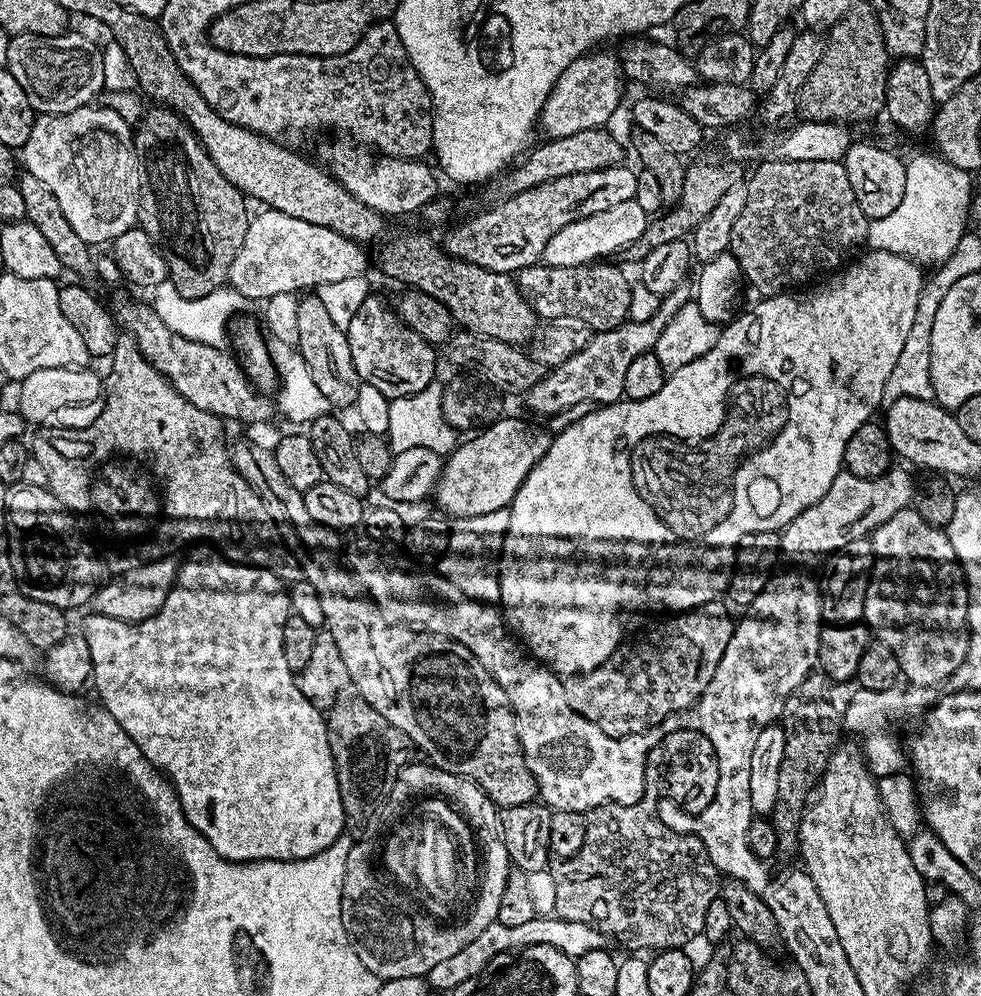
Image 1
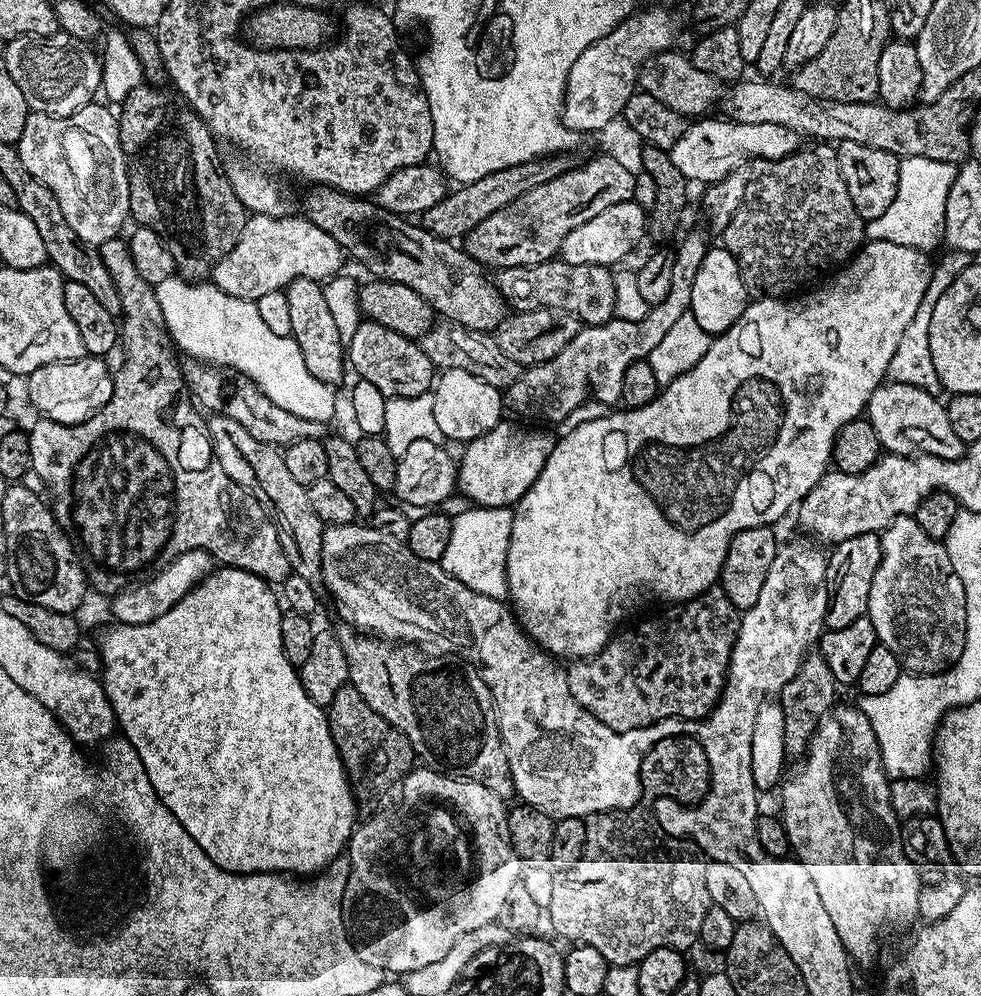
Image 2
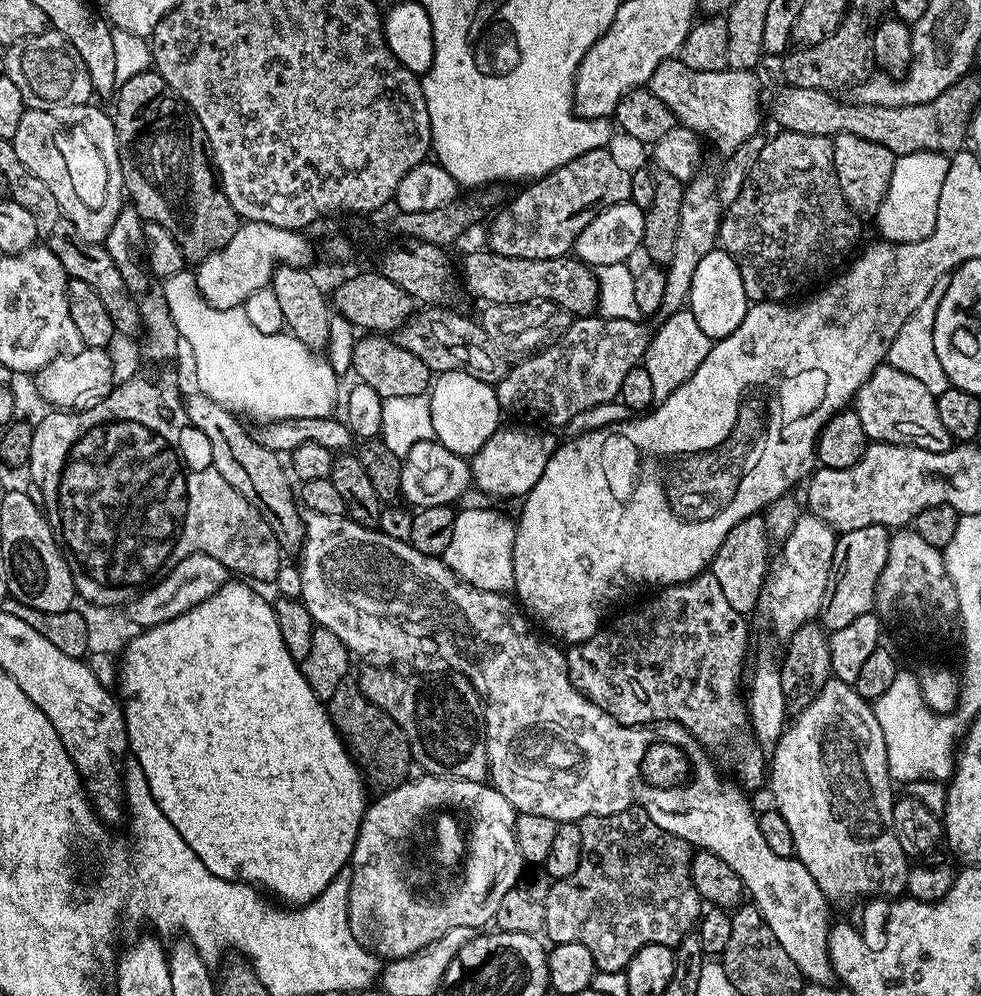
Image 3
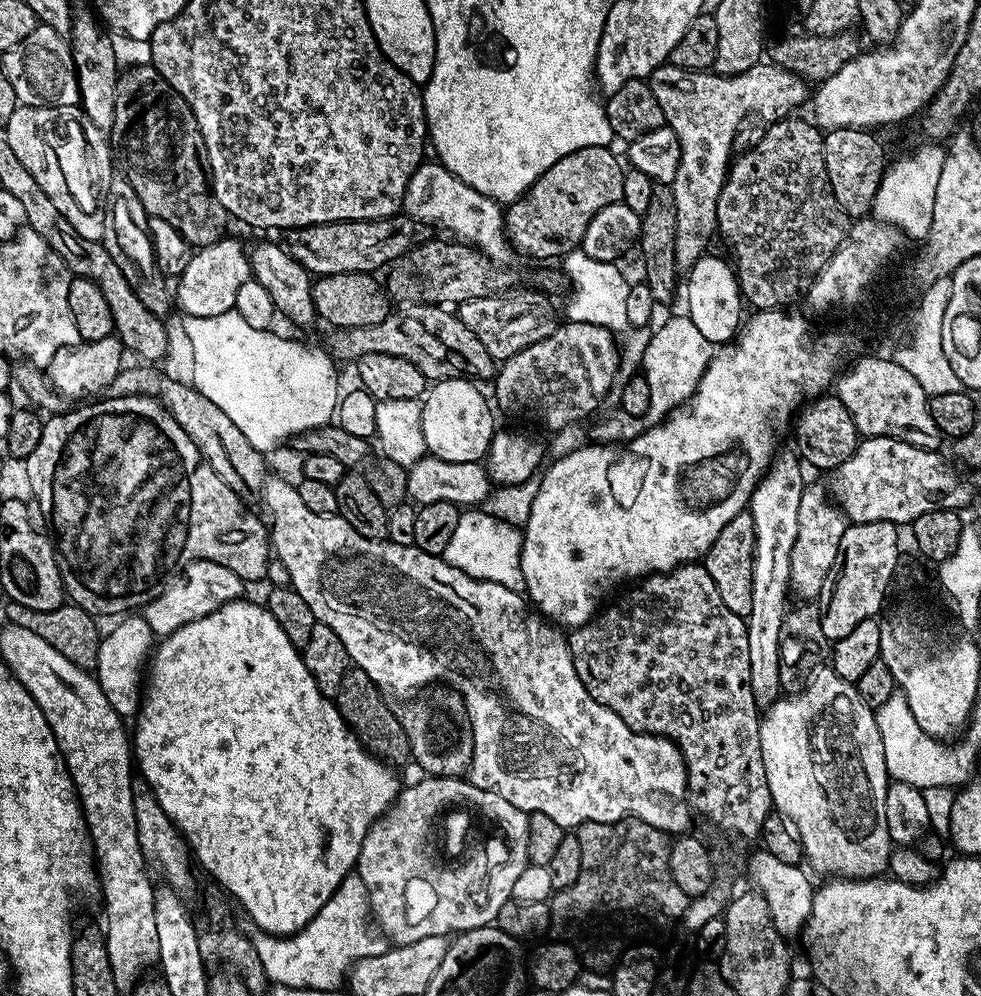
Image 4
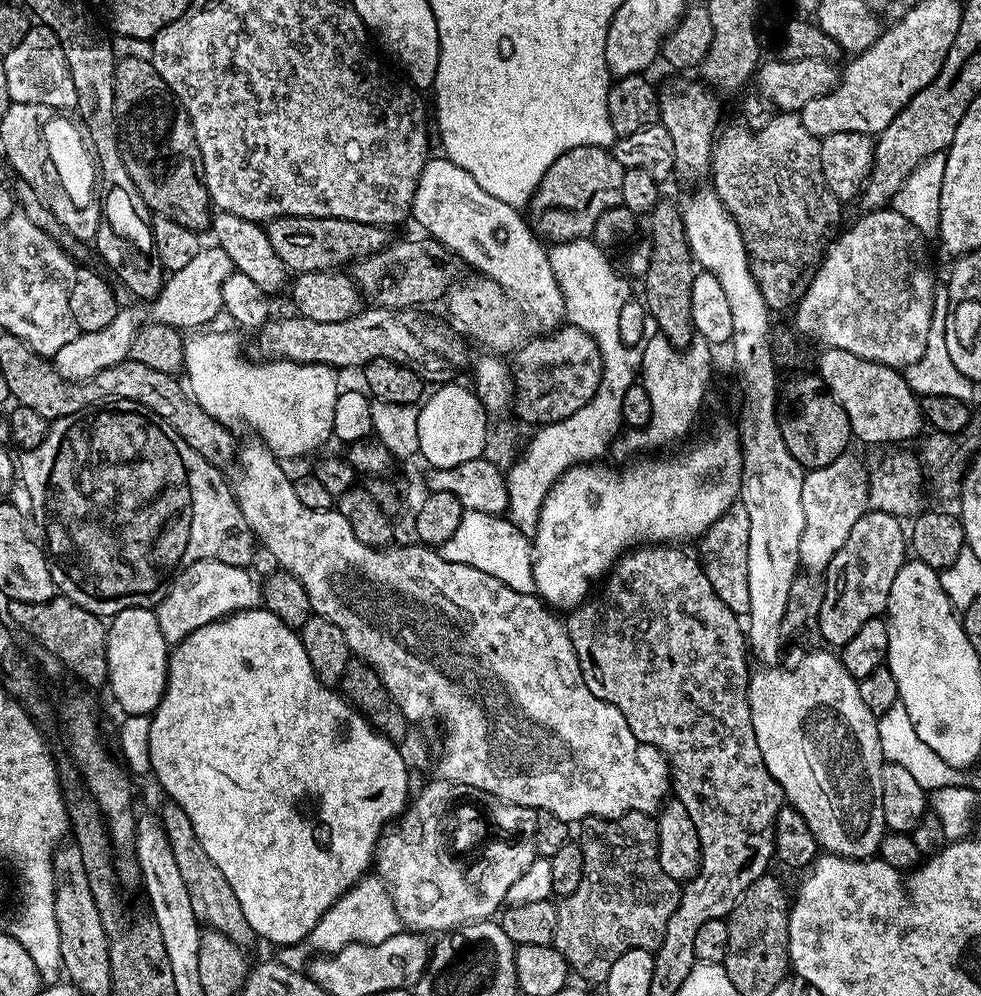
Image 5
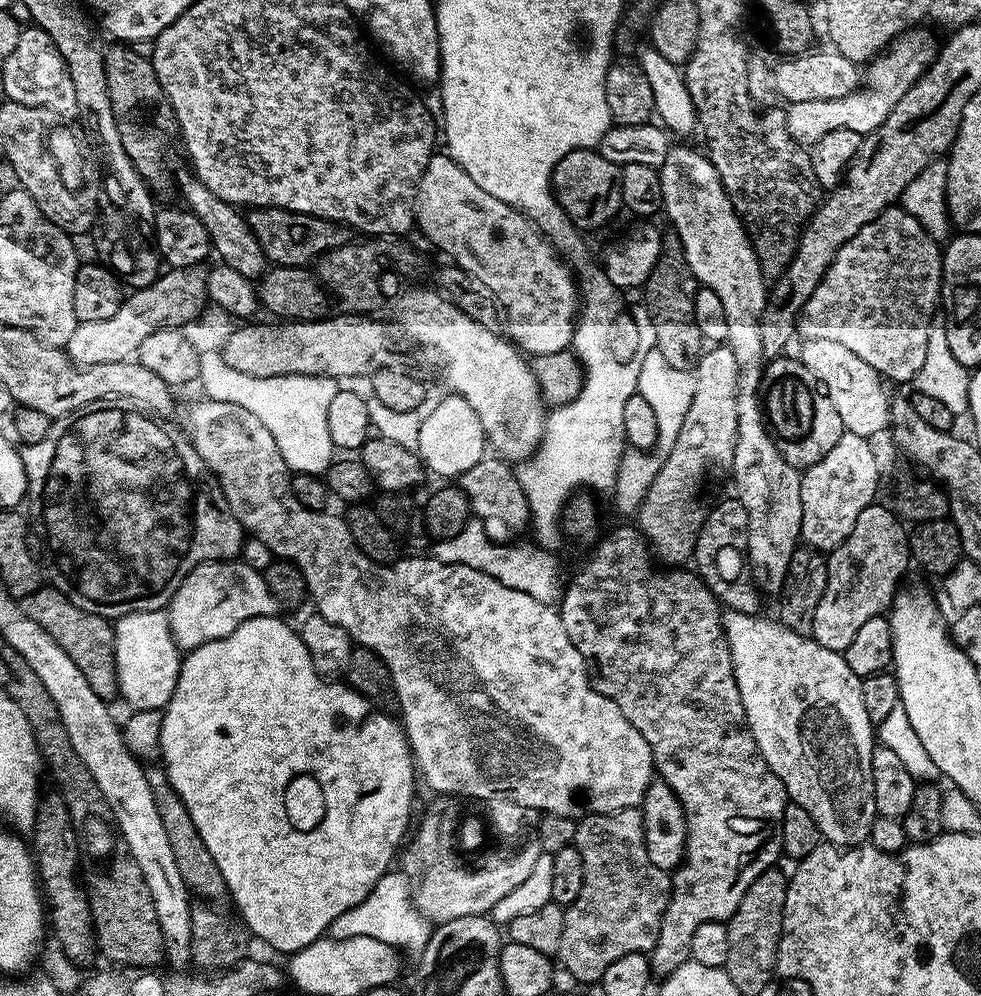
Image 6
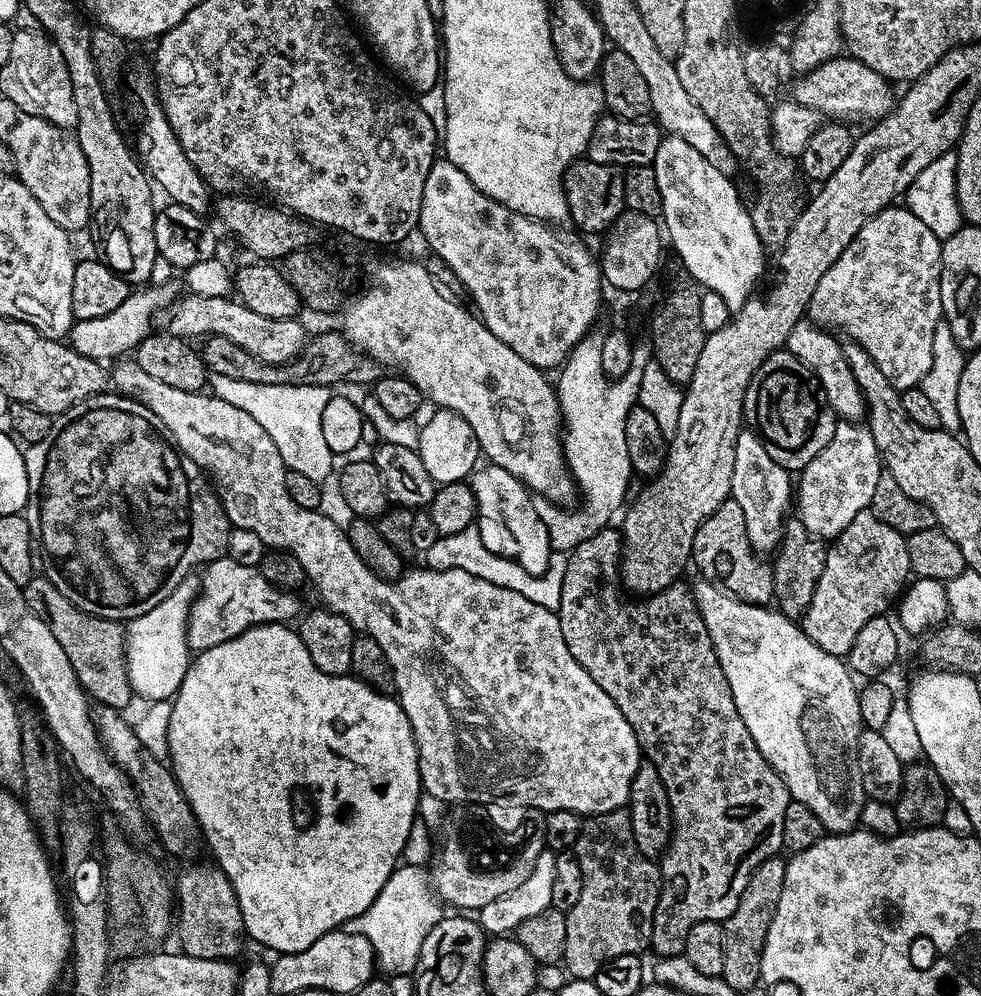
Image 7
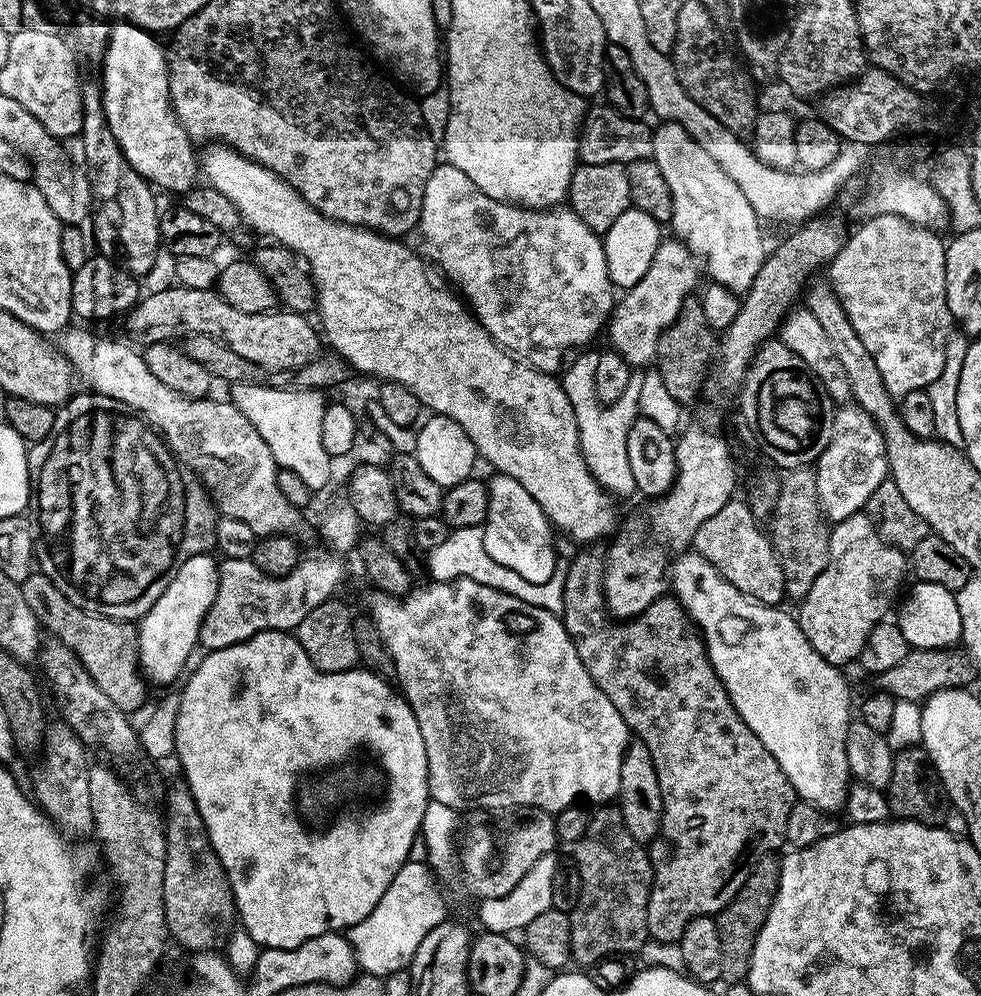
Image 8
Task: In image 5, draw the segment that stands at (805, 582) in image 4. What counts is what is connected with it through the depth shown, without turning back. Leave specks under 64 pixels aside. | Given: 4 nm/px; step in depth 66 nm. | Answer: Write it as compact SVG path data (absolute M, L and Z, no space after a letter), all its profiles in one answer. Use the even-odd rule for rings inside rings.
M847 452L839 455L834 462L824 467L811 469L804 475L801 491L802 514L805 525L802 528L801 545L798 546L800 565L809 575L823 575L834 558L834 554L842 548L850 534L851 527L867 511L868 505L868 473L867 467L853 455Z

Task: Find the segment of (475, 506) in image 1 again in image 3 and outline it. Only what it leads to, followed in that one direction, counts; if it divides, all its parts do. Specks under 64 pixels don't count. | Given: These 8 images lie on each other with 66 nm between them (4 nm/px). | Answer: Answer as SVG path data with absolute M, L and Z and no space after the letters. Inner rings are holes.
M512 422L512 425L501 426L496 433L470 457L472 484L480 492L488 496L501 496L504 500L523 498L542 478L542 470L546 470L546 462L555 454L558 447L557 433L545 430L540 426L529 426L524 422Z

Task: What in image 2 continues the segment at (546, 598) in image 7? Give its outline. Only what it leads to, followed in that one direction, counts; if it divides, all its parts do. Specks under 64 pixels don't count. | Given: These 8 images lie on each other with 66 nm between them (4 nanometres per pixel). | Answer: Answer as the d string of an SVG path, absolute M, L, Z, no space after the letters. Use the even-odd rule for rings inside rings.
M468 506L465 512L452 516L450 542L446 554L438 562L446 574L458 578L470 590L486 594L495 600L504 600L508 594L508 575L506 574L506 554L510 546L512 533L511 507L482 508Z

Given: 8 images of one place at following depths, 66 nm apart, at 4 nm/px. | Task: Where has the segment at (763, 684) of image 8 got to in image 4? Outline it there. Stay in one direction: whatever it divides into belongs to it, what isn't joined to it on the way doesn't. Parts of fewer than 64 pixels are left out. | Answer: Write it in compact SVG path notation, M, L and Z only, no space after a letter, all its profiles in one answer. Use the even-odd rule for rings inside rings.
M831 666L817 667L803 687L788 694L788 697L786 696L777 698L767 705L760 722L762 766L766 766L766 782L770 786L775 811L786 813L798 825L798 830L802 834L802 846L807 863L812 863L818 871L829 872L827 875L832 878L849 880L871 880L883 877L889 871L888 863L892 857L894 845L890 838L890 830L886 826L886 790L890 777L886 770L886 754L882 750L882 734L878 734L878 722L874 709L866 706L866 702L862 702L856 685L838 678L838 674Z

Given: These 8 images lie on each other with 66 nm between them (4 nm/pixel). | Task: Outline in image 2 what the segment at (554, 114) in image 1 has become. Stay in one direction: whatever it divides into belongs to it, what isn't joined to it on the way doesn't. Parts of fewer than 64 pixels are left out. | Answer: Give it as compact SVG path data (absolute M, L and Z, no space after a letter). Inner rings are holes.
M664 8L637 10L627 16L610 34L599 36L598 42L586 46L578 54L578 62L567 75L563 124L581 134L600 132L610 120L619 117L626 102L636 91L640 69L660 52L669 51L672 44L672 16Z

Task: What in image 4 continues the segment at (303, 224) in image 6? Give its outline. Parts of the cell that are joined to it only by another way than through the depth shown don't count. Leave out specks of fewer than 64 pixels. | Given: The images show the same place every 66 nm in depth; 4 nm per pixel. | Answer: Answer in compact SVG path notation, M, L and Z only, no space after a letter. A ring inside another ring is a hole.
M404 212L386 219L339 220L325 224L311 224L294 228L287 233L286 247L291 256L313 277L330 274L354 274L378 272L409 249L433 239L434 228Z

